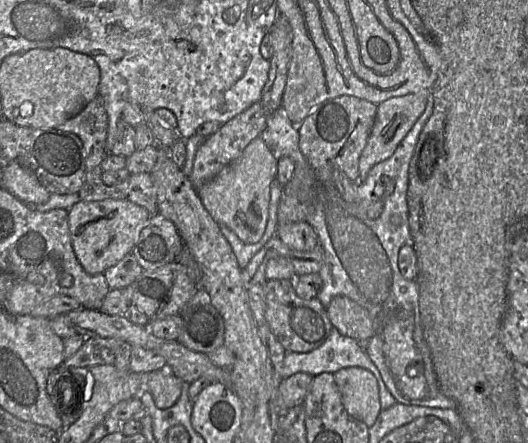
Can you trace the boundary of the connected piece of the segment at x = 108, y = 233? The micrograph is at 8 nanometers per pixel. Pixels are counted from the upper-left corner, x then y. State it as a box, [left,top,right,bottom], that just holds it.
[68,199,151,274]

